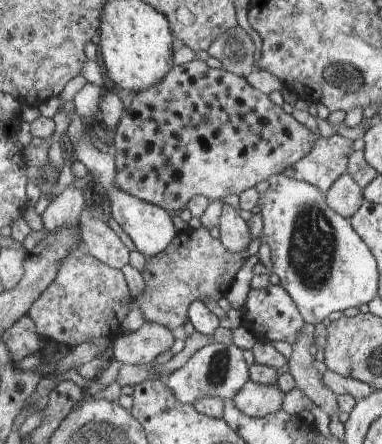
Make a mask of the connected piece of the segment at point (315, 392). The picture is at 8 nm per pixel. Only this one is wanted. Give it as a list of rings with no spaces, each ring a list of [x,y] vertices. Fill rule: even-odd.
[[[304,325],[298,341],[292,346],[292,354],[289,359],[290,374],[295,380],[296,386],[328,416],[339,413],[341,408],[338,395],[324,383],[324,374],[318,373],[312,363],[316,361],[314,355],[310,355],[310,345],[314,345],[312,325]]]

